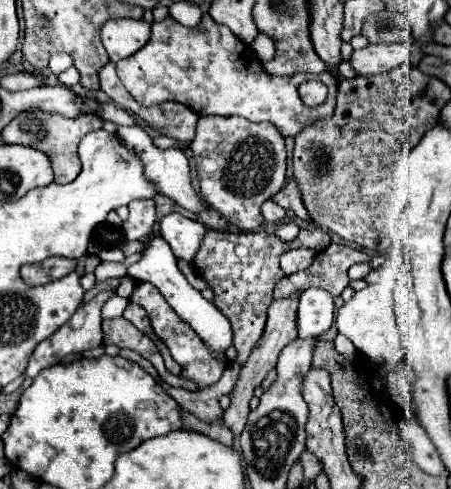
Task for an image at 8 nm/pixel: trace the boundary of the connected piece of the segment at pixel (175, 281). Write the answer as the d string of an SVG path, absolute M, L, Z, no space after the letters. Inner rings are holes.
M152 237L148 241L148 245L144 247L142 251L142 259L134 265L130 265L128 269L128 275L136 281L148 281L152 285L156 285L160 289L160 293L164 295L164 299L168 299L170 307L184 319L192 325L192 329L202 337L202 341L208 343L208 347L212 347L212 351L216 353L222 353L226 351L230 345L232 345L232 329L230 329L230 323L228 319L216 309L214 303L206 301L200 291L196 291L188 281L186 277L182 275L182 271L178 269L178 263L176 263L176 257L170 249L170 245L166 243L164 237Z

